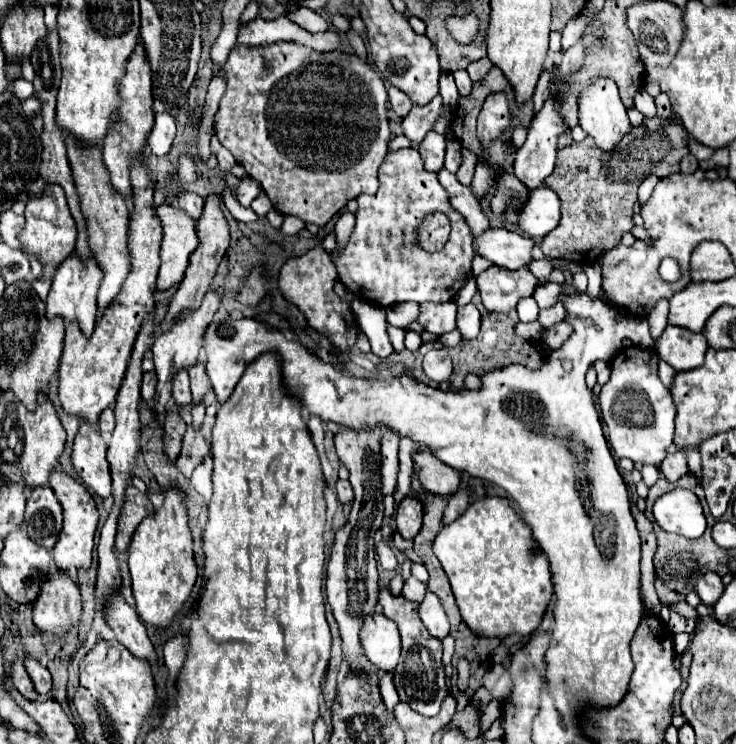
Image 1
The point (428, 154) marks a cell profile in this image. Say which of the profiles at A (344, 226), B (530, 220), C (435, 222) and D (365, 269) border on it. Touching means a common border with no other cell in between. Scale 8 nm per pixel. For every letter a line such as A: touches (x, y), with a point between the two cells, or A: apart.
A: apart
B: apart
C: apart
D: touches (423, 163)

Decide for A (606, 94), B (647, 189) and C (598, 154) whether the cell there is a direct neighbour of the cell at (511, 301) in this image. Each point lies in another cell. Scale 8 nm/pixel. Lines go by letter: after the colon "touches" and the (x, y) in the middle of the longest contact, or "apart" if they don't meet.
A: apart
B: apart
C: apart

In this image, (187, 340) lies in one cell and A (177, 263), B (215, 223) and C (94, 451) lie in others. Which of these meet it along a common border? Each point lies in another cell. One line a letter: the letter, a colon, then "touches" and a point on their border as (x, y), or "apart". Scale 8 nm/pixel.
A: apart
B: touches (187, 310)
C: apart

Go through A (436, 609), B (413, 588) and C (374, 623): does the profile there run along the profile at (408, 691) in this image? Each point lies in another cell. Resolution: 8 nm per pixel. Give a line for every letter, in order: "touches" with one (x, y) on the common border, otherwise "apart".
A: touches (425, 625)
B: touches (409, 599)
C: touches (399, 635)

